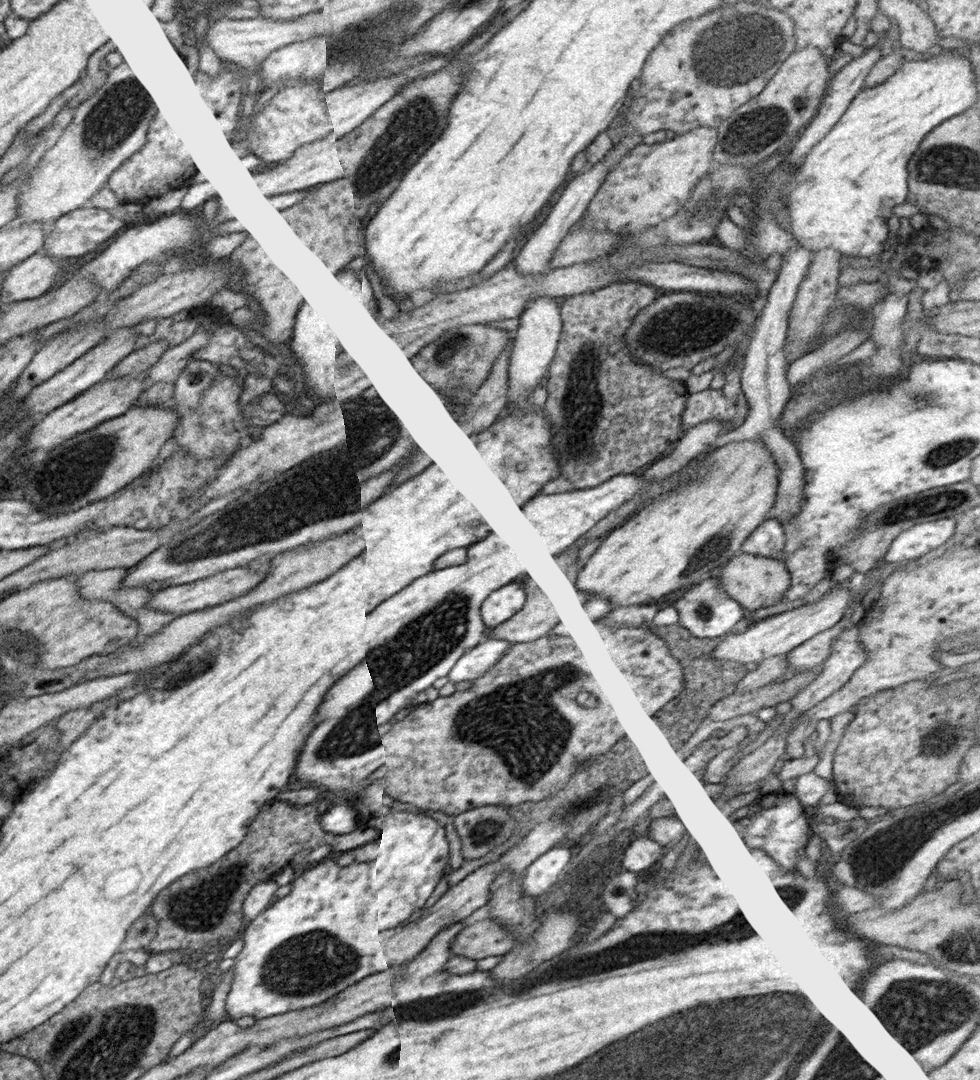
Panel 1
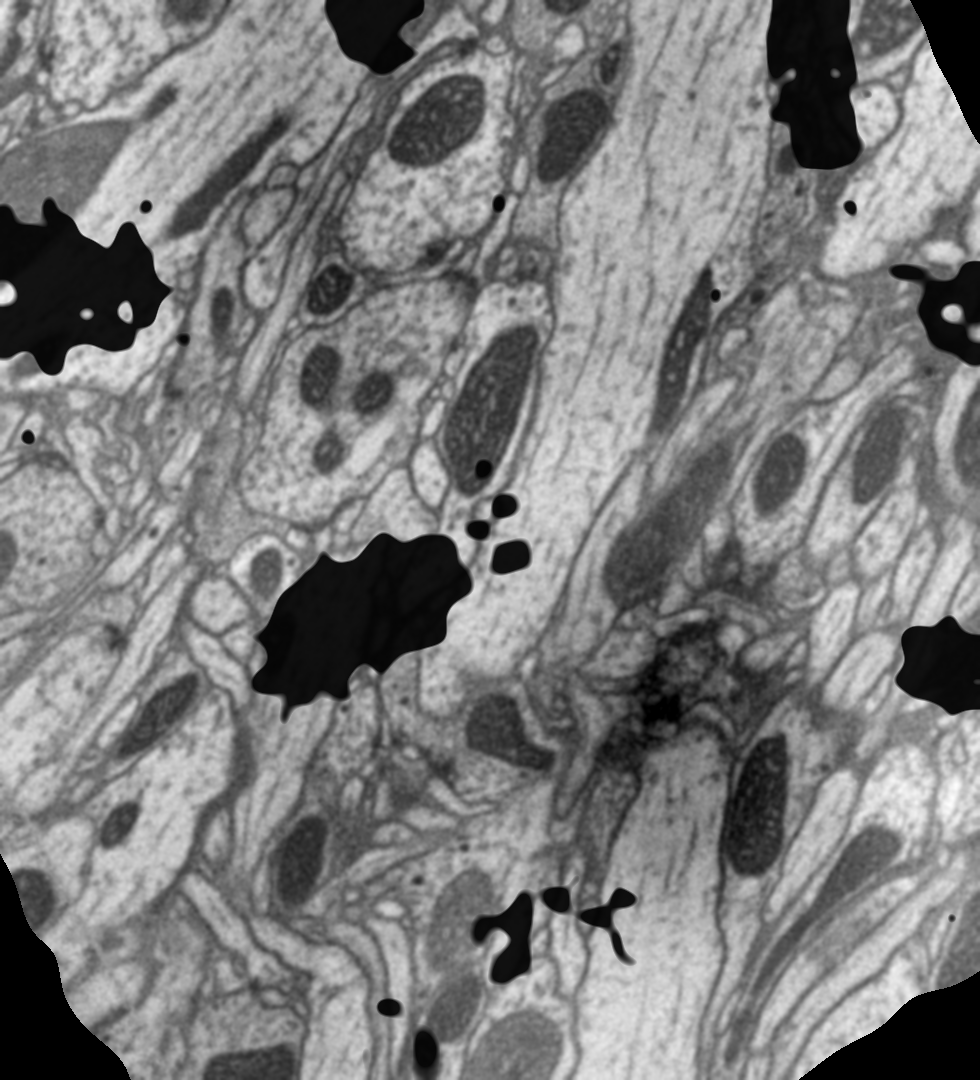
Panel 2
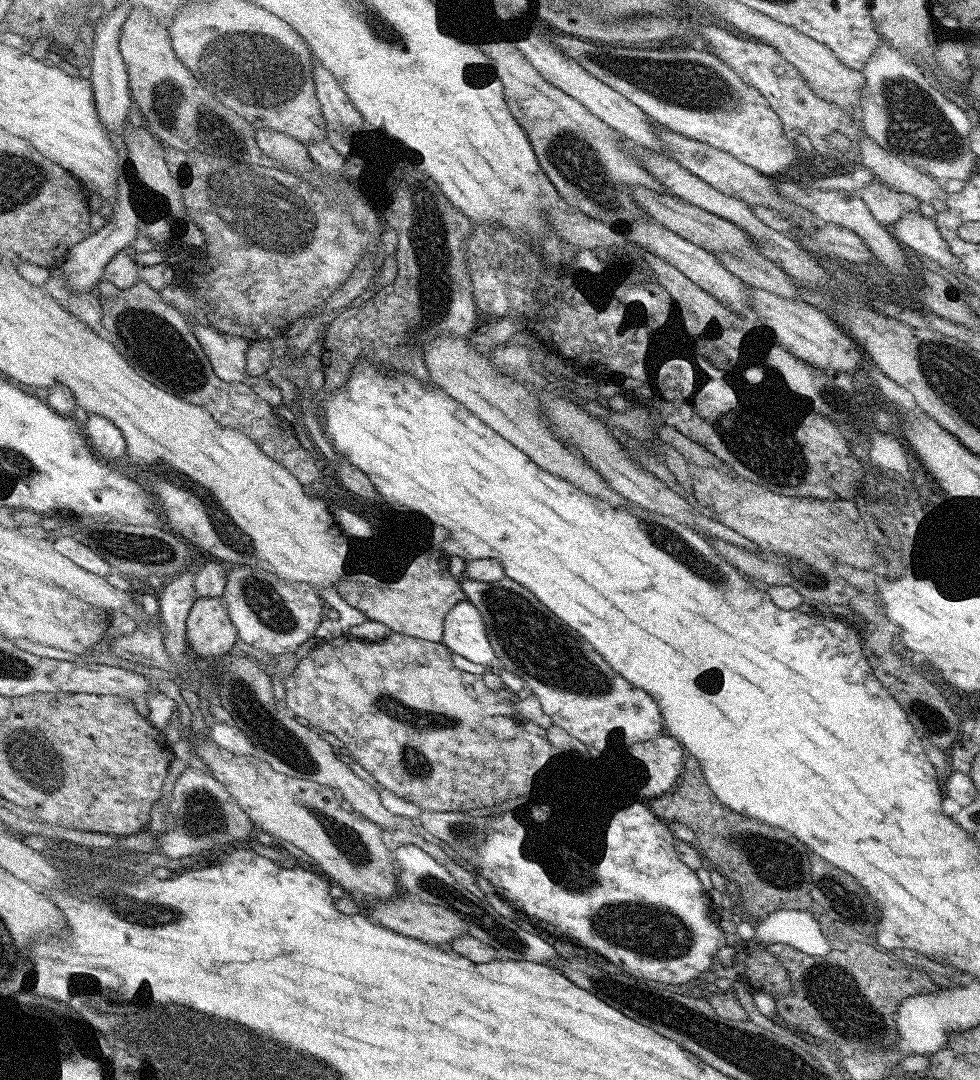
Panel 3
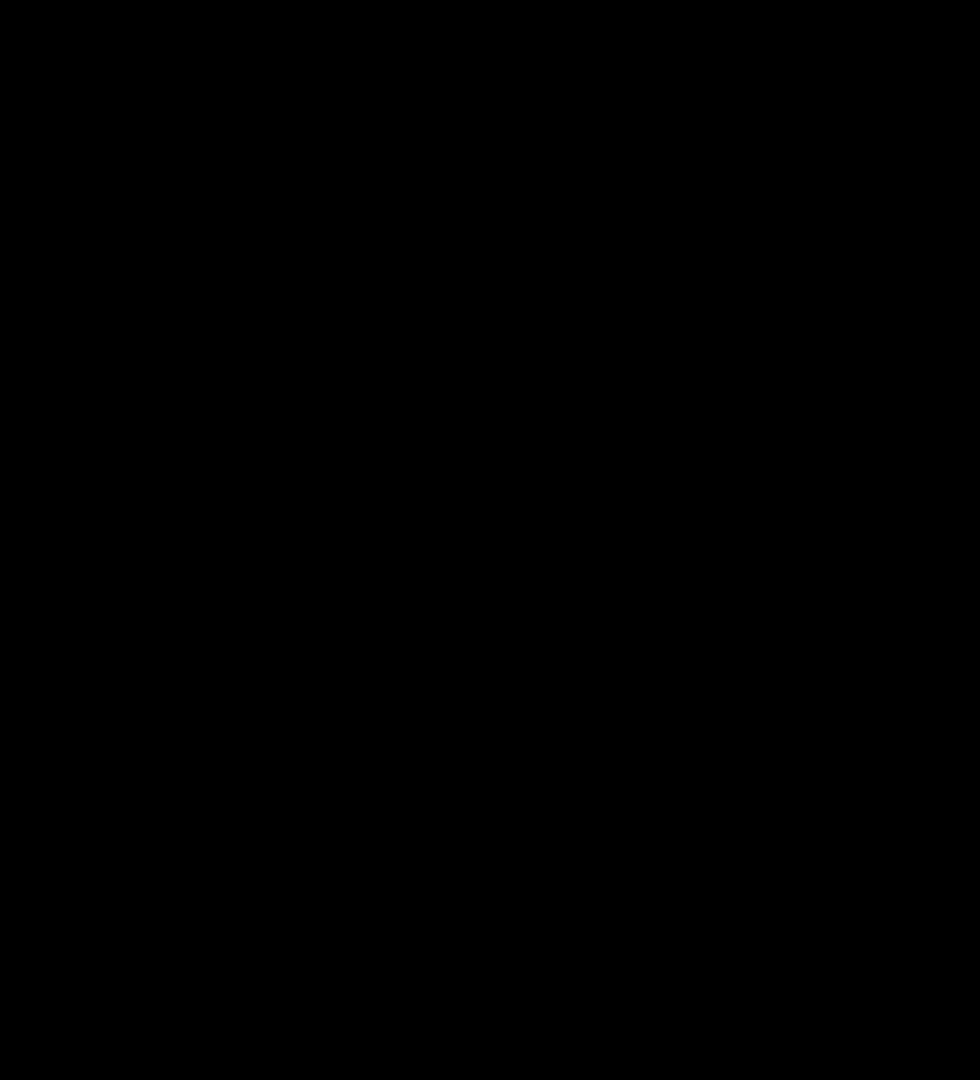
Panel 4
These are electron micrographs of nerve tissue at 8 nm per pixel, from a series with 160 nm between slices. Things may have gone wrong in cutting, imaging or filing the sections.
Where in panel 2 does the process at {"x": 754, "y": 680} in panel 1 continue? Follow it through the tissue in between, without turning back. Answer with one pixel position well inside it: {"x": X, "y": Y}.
{"x": 167, "y": 559}

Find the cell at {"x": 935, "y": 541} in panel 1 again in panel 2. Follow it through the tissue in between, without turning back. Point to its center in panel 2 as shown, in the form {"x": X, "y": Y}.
{"x": 116, "y": 724}

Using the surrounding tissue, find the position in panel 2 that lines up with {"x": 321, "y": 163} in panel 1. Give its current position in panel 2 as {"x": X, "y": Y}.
{"x": 839, "y": 789}

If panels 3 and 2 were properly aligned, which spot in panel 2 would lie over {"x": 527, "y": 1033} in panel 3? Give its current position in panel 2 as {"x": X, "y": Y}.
{"x": 282, "y": 91}

